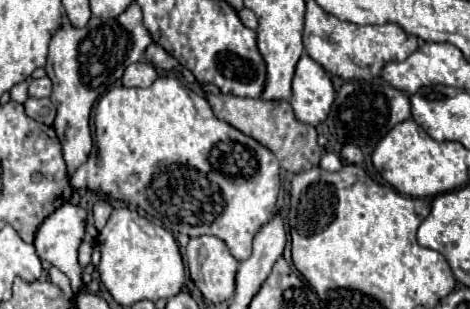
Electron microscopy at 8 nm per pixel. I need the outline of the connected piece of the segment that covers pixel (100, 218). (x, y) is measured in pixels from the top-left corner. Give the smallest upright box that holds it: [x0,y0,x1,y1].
[93,199,113,231]

